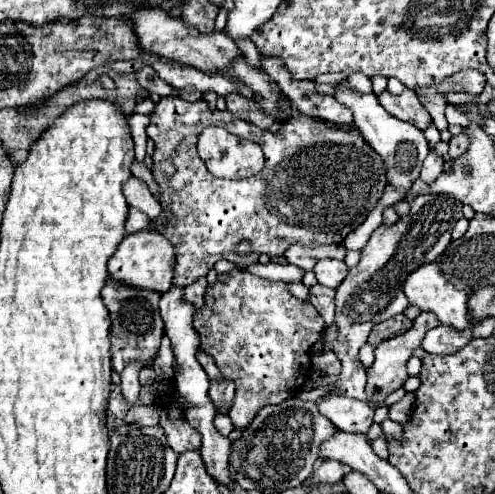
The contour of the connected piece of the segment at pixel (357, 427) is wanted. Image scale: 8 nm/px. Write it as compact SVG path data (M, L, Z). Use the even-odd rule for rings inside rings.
M346 396L324 398L320 402L320 412L342 432L366 434L374 422L374 408L368 402Z

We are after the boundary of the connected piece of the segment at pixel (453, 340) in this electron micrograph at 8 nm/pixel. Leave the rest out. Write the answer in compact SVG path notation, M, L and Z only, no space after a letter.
M440 324L440 326L432 328L426 334L426 338L422 342L422 348L426 352L430 352L430 354L452 354L452 352L460 350L460 346L466 346L470 338L472 336L468 332L460 332L458 334L450 326L442 326Z

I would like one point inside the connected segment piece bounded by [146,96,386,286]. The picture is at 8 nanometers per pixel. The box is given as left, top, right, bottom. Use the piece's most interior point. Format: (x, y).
(310, 192)

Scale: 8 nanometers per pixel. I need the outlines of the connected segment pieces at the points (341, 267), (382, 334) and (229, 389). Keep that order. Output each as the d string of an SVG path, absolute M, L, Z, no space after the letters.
M326 258L326 260L320 260L316 266L314 266L314 272L316 272L316 278L318 278L318 284L322 286L328 286L328 288L338 288L340 282L346 278L348 274L348 266L340 260L332 260L332 258Z
M398 314L396 318L390 318L390 320L386 320L386 322L376 324L376 326L372 328L372 332L370 332L368 342L370 342L372 346L378 346L382 340L388 340L388 338L392 338L392 336L404 334L410 326L412 326L412 322L410 322L404 314Z
M222 380L220 384L212 382L208 394L210 394L210 398L212 398L214 404L218 404L218 402L222 404L220 410L226 410L226 408L232 406L232 402L234 402L234 386L232 386L232 382L228 382L228 380Z

